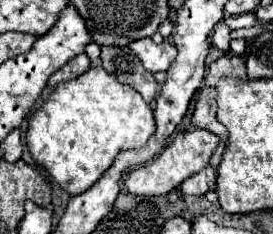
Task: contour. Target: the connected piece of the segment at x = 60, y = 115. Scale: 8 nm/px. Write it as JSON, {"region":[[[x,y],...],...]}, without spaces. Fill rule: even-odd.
{"region":[[[91,67],[81,77],[57,85],[43,107],[31,117],[25,135],[37,165],[69,195],[87,191],[121,151],[139,149],[155,133],[151,107],[129,85],[119,83],[103,67]]]}

